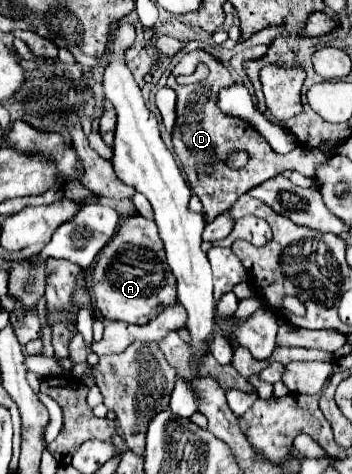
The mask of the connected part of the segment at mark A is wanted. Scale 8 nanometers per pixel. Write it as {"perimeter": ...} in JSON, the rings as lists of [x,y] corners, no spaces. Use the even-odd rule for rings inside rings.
{"perimeter":[[[142,215],[124,217],[116,235],[98,253],[90,273],[92,291],[98,311],[106,319],[144,325],[154,319],[166,305],[176,301],[176,279],[166,263],[164,243],[152,219]]]}

